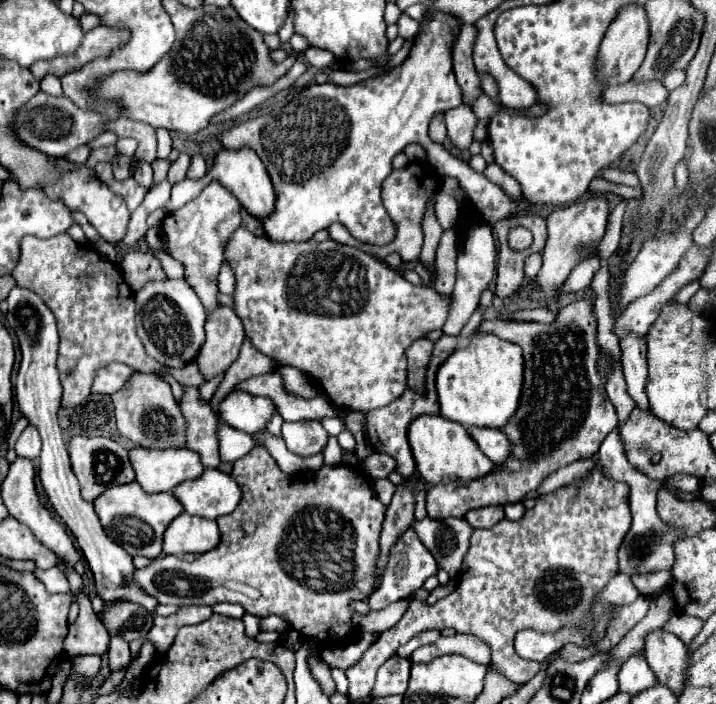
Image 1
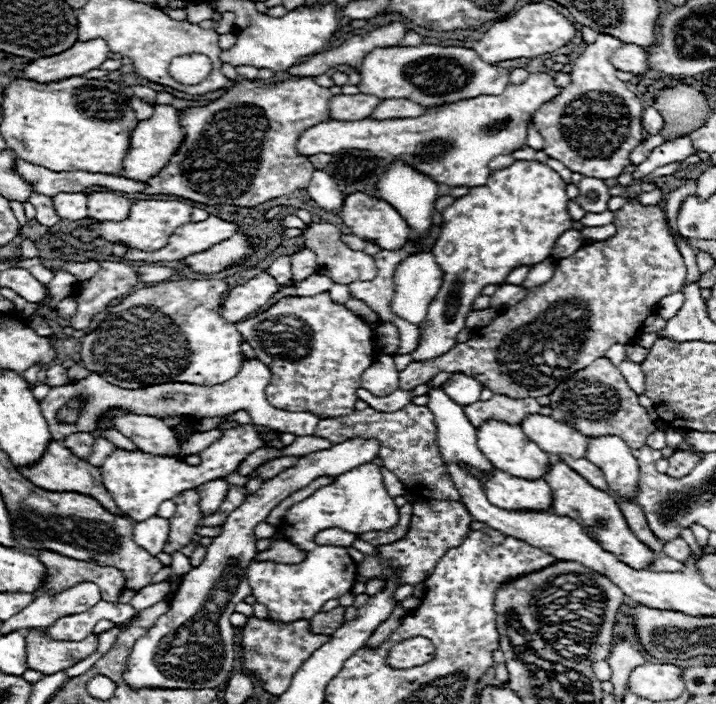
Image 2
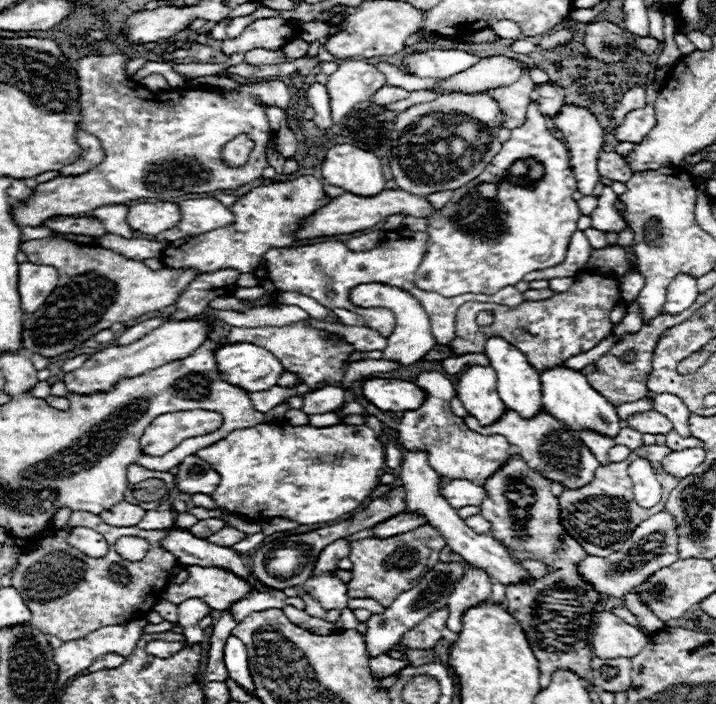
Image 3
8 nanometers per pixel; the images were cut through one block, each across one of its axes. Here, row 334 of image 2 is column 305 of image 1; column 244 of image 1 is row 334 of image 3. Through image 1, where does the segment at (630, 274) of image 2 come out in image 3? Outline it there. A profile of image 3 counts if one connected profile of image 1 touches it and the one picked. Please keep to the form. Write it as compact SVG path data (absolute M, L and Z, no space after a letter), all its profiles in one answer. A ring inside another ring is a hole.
M582 272L580 276L576 276L574 284L566 292L554 294L552 298L542 302L524 302L520 304L520 308L504 308L500 304L488 302L472 302L460 306L456 312L456 338L448 346L454 356L484 354L486 340L492 336L500 336L508 340L508 344L524 352L526 360L542 372L546 368L564 364L564 360L568 360L570 356L592 350L596 344L608 338L608 334L614 330L614 324L610 322L610 312L616 304L620 304L620 288L614 276ZM482 310L494 314L492 326L476 324L476 316Z

